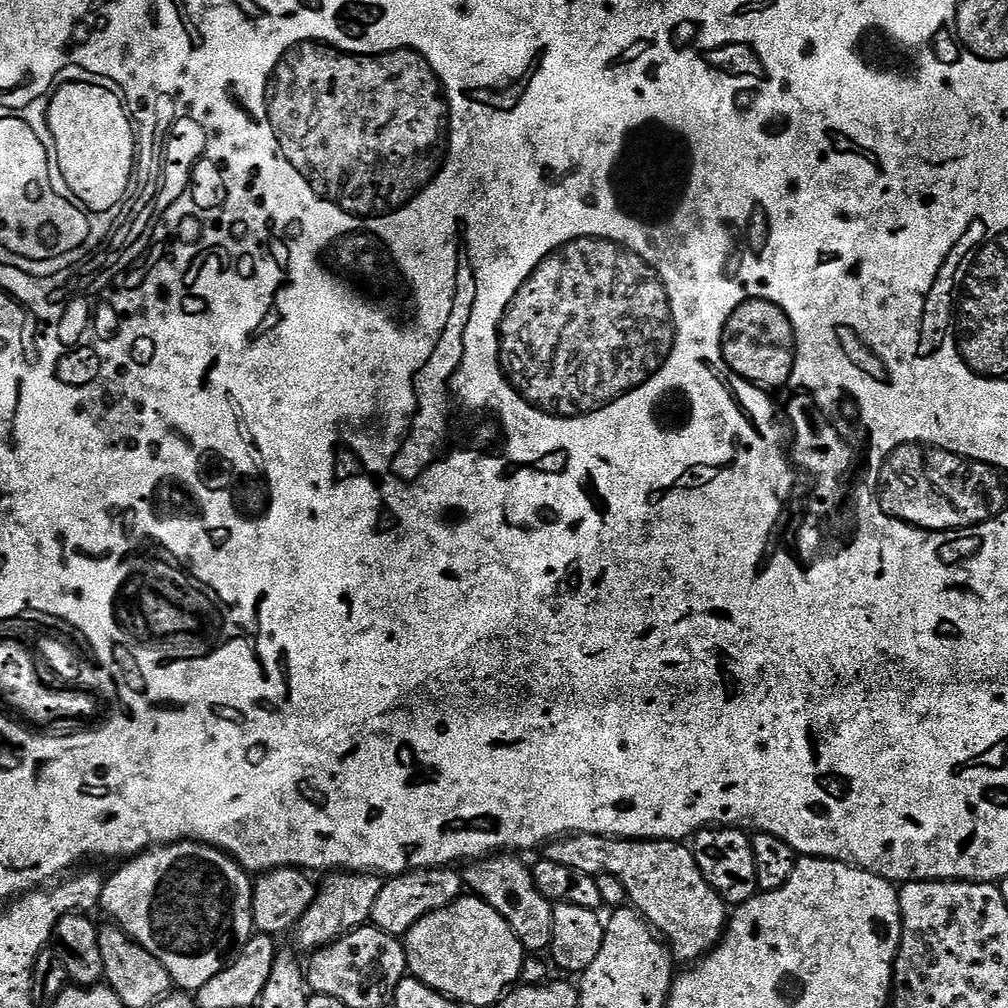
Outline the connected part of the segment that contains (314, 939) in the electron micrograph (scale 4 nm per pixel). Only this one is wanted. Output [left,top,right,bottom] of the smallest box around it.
[294,871,384,950]

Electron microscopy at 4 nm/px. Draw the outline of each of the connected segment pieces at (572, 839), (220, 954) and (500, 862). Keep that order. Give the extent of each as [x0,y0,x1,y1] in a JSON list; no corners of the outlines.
[[546,834,730,962],[100,840,254,994],[463,854,554,954]]

